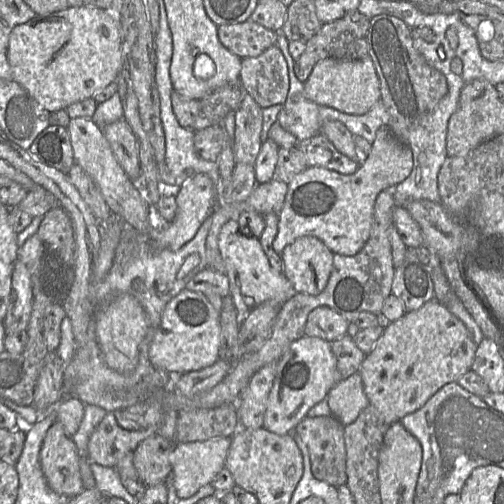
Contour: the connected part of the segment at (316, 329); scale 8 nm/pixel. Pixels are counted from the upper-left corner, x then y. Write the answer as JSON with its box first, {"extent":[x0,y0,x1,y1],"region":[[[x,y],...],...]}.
{"extent":[304,306,349,342],"region":[[[319,306],[309,313],[304,336],[333,342],[348,333],[348,325],[349,321],[337,311],[328,306]]]}

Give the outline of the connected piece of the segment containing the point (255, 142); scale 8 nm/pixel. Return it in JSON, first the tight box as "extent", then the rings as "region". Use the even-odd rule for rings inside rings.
{"extent":[233,92,263,166],"region":[[[246,92],[240,107],[235,111],[233,150],[235,161],[254,166],[262,146],[263,108]]]}

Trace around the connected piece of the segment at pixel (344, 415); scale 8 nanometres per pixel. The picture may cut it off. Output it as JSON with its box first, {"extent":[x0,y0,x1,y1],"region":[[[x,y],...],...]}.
{"extent":[326,372,370,426],"region":[[[359,372],[335,383],[326,399],[332,415],[344,426],[353,423],[361,411],[370,405]]]}

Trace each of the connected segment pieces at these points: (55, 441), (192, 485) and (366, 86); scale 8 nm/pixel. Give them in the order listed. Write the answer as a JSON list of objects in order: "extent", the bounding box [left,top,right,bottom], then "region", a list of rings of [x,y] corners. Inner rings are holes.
[{"extent":[40,421,85,499],"region":[[[55,421],[47,431],[40,453],[43,474],[55,493],[70,499],[85,489],[80,472],[83,454],[63,425]]]},{"extent":[169,437,231,498],"region":[[[214,437],[176,445],[169,461],[173,484],[179,498],[189,498],[203,486],[213,482],[225,467],[231,442],[231,437]]]},{"extent":[303,57,381,115],"region":[[[370,57],[358,60],[321,60],[303,84],[305,98],[320,106],[328,106],[351,115],[366,114],[381,99],[380,81]]]}]

